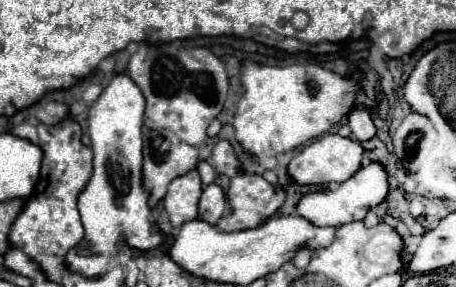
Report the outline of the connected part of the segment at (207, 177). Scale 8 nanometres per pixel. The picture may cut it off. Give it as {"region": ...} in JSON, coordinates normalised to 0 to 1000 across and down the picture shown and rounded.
{"region":[[[436,564],[432,592],[436,592],[436,606],[441,606],[445,648],[458,648],[458,641],[471,627],[471,592],[467,592],[467,578],[463,578],[458,564]]]}

